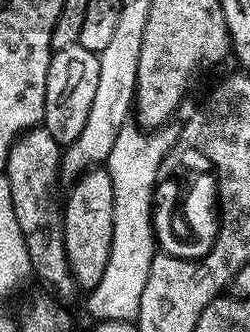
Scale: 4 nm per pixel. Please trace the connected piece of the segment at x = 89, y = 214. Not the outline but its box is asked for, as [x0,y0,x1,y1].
[63,166,115,290]

